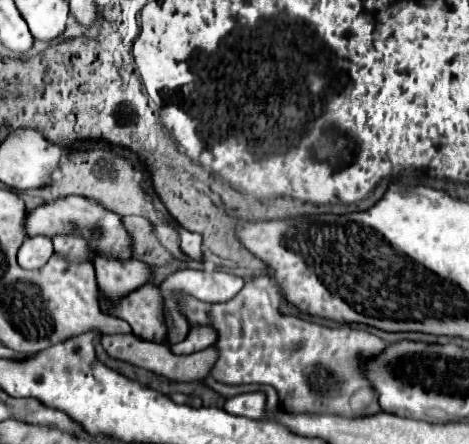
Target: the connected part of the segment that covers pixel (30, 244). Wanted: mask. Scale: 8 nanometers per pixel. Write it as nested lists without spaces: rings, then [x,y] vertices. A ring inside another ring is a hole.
[[[25,237],[19,247],[17,259],[23,269],[39,269],[53,255],[53,245],[49,237]]]

